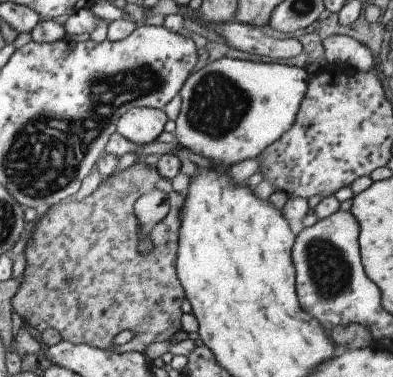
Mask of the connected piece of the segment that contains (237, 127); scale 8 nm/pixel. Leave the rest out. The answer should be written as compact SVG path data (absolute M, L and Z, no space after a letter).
M222 57L198 69L184 81L178 91L182 106L176 117L176 128L172 134L176 143L183 149L214 159L214 164L210 168L228 172L231 163L259 155L291 129L307 91L308 81L309 74L304 68Z

